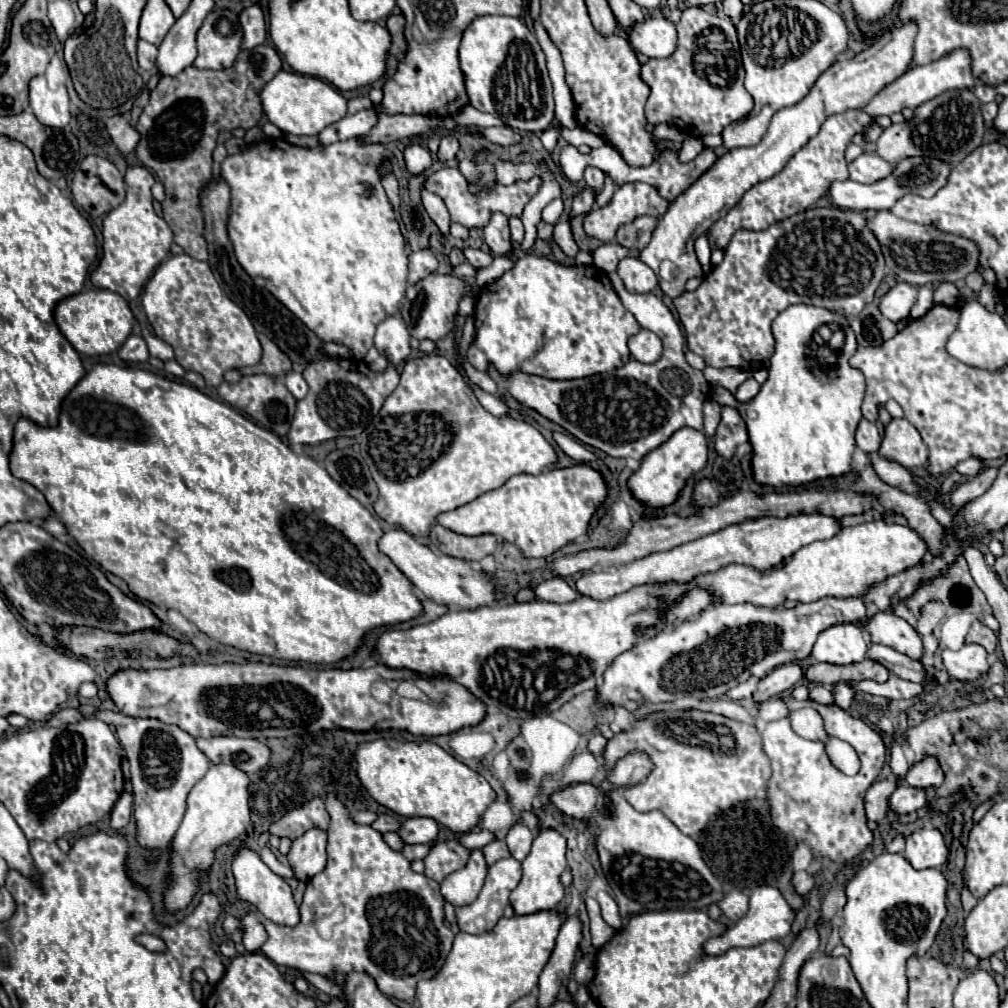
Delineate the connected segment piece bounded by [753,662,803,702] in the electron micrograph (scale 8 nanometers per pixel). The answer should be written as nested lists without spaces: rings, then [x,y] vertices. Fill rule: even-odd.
[[[787,662],[771,670],[765,678],[761,678],[759,688],[755,692],[755,702],[767,700],[771,696],[781,696],[783,692],[791,690],[803,678],[803,670],[797,662]]]

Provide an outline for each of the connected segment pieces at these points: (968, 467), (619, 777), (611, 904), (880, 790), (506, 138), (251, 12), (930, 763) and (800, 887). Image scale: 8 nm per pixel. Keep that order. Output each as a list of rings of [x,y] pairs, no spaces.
[[[969,458],[969,460],[965,460],[965,462],[959,462],[959,464],[955,466],[955,470],[957,470],[959,474],[963,474],[963,476],[969,476],[969,478],[977,476],[977,474],[981,472],[981,468],[983,468],[983,462],[981,462],[981,460],[977,460],[977,458]]]
[[[629,754],[621,758],[621,762],[617,762],[607,780],[611,786],[623,788],[643,782],[649,776],[649,770],[653,770],[653,764],[649,762],[649,758],[645,758],[645,754]]]
[[[599,890],[597,892],[597,902],[601,904],[601,912],[603,912],[603,920],[609,924],[609,926],[613,926],[615,930],[621,930],[623,928],[623,922],[621,922],[621,918],[619,918],[619,910],[617,910],[617,902],[607,894],[607,892],[603,892],[603,890]]]
[[[877,780],[871,784],[871,788],[867,790],[865,796],[865,810],[867,810],[867,818],[873,822],[881,822],[887,812],[889,812],[889,798],[895,792],[897,786],[901,786],[903,780]]]
[[[473,126],[473,130],[481,130],[481,134],[485,134],[487,140],[501,144],[501,146],[515,146],[515,144],[521,144],[521,140],[523,140],[523,136],[519,132],[513,132],[511,128],[479,128],[479,126]]]
[[[251,4],[241,10],[239,22],[243,26],[243,48],[253,48],[265,42],[267,38],[267,26],[265,26],[265,16],[259,4]]]
[[[923,756],[909,768],[905,780],[907,784],[917,788],[939,788],[943,782],[943,770],[939,766],[939,760],[935,756]]]
[[[793,872],[791,884],[795,886],[795,890],[797,890],[799,896],[807,896],[809,890],[815,886],[815,880],[813,880],[813,876],[807,874],[807,872]]]

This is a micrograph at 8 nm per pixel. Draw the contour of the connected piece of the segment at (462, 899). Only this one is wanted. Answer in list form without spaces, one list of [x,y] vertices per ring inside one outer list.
[[[473,850],[467,866],[449,874],[449,878],[441,882],[441,894],[449,904],[457,908],[469,906],[481,892],[485,876],[487,876],[485,858],[481,850]]]

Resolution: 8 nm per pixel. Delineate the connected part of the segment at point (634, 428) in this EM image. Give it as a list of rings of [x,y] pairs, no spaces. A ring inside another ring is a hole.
[[[615,272],[609,274],[609,280],[625,308],[637,318],[639,326],[655,332],[661,338],[663,354],[657,362],[643,364],[631,358],[623,368],[609,372],[609,378],[605,372],[577,380],[549,380],[525,372],[501,374],[493,366],[487,368],[487,374],[521,406],[537,410],[541,416],[559,424],[583,444],[589,444],[615,458],[631,456],[641,460],[683,426],[703,430],[703,402],[709,396],[711,386],[701,370],[695,370],[687,364],[683,352],[685,336],[661,298],[651,292],[627,292]]]

